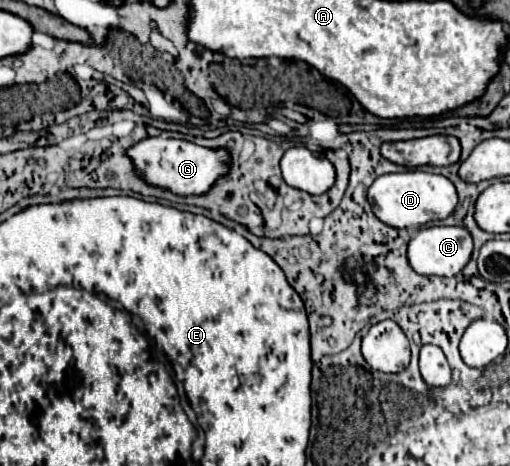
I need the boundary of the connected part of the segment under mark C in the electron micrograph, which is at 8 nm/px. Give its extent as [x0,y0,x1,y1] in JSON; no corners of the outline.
[408,227,472,275]

